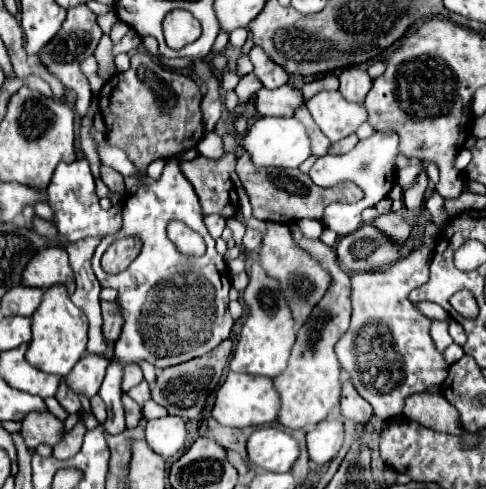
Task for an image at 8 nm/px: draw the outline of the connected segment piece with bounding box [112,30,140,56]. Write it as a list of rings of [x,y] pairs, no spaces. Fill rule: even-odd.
[[[130,30],[130,32],[128,32],[128,36],[124,36],[120,42],[114,42],[112,56],[120,54],[122,50],[134,50],[134,48],[138,48],[138,44],[140,44],[140,36],[138,36],[138,32]]]

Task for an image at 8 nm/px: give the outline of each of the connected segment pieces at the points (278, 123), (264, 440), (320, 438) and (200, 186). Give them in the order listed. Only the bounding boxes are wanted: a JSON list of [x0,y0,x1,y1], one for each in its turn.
[[240,118,312,168],[248,428,300,472],[306,416,344,464],[180,152,238,218]]

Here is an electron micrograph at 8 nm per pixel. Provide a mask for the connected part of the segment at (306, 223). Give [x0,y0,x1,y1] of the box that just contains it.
[296,220,324,240]

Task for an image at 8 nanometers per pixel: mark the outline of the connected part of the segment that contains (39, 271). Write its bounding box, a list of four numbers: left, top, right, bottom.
[22,246,76,294]

